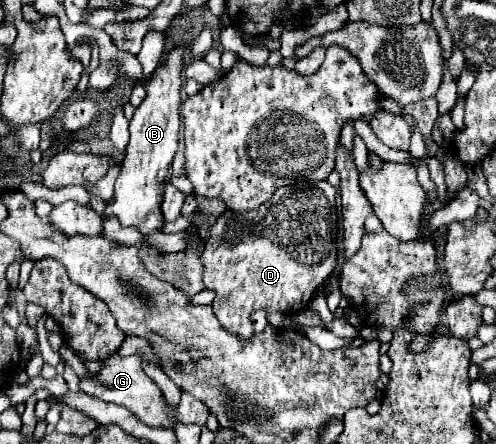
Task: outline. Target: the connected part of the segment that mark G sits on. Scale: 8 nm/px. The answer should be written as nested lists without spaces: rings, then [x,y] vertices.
[[[111,354],[99,372],[87,372],[79,376],[79,392],[85,392],[89,396],[101,398],[103,402],[125,406],[129,412],[133,412],[141,422],[147,426],[161,426],[161,428],[173,428],[177,424],[175,408],[169,408],[159,386],[141,370],[139,356],[127,356],[119,358],[117,354]]]

